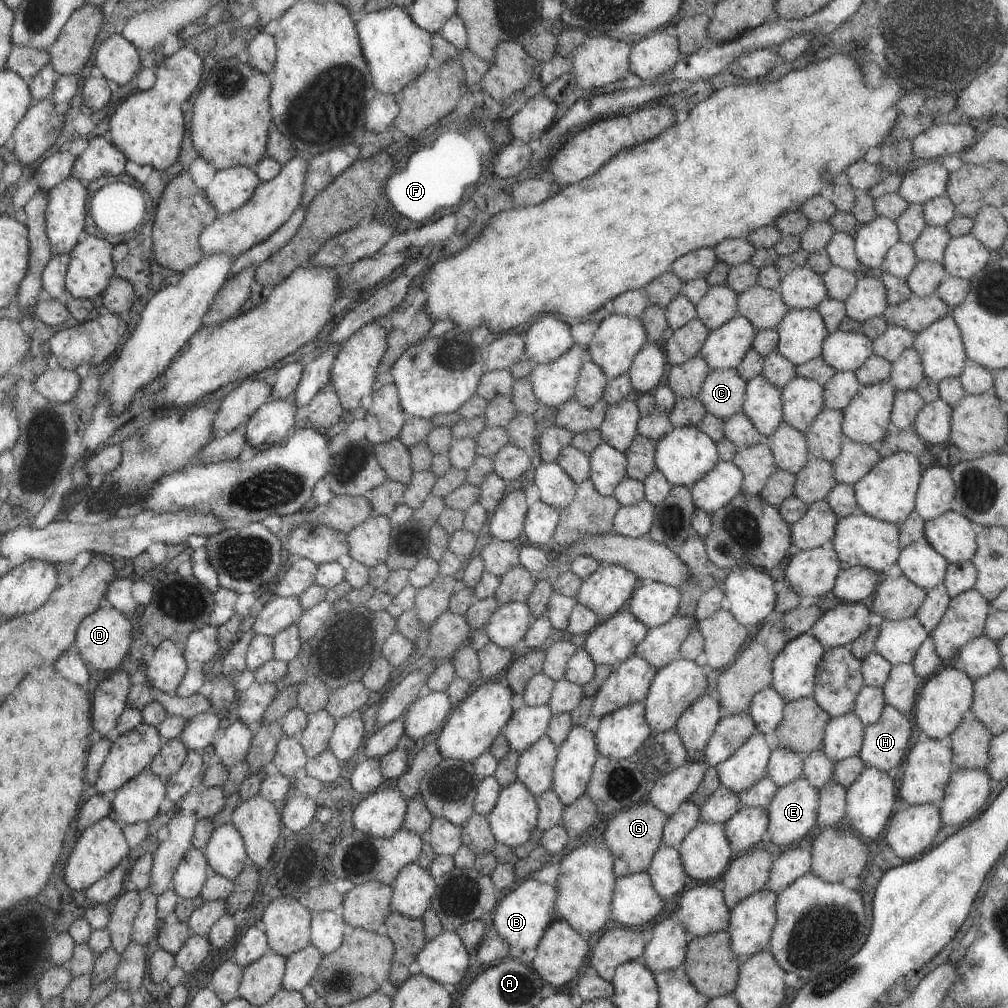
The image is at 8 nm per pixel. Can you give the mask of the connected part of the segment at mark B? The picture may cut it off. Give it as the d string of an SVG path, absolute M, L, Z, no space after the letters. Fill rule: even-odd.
M522 879L515 886L504 893L500 893L499 900L492 910L492 924L497 935L510 948L518 946L521 950L533 948L543 932L555 919L554 902L556 884L538 883L534 879Z

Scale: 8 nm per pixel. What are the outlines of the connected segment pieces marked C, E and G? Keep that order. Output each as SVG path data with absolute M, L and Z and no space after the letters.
M713 369L694 397L707 413L726 419L741 410L745 383L735 369Z
M802 776L780 786L765 808L768 825L764 839L769 840L775 846L784 847L799 842L816 824L817 801L818 789L813 788Z
M642 801L615 813L608 819L601 836L603 844L612 854L612 871L616 878L646 870L653 853L661 846L662 828L667 817L658 808Z

